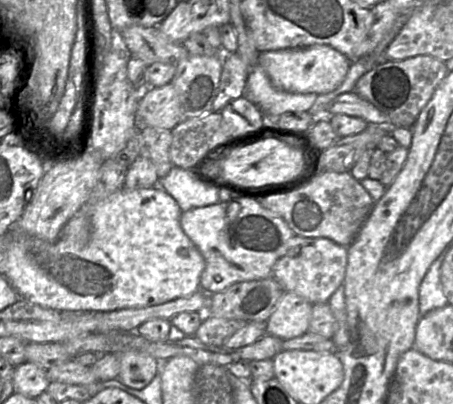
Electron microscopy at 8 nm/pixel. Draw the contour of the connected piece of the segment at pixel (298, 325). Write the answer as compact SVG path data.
M285 292L266 321L267 334L282 340L308 332L313 304L294 293Z

